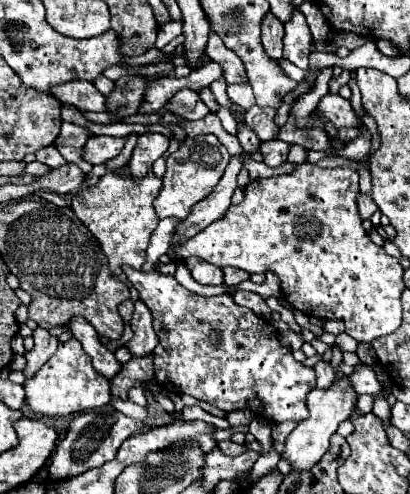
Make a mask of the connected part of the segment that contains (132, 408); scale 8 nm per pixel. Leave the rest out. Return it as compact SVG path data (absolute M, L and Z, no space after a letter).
M112 397L111 405L117 411L135 420L143 421L148 415L146 407L140 406L130 400L124 401Z

